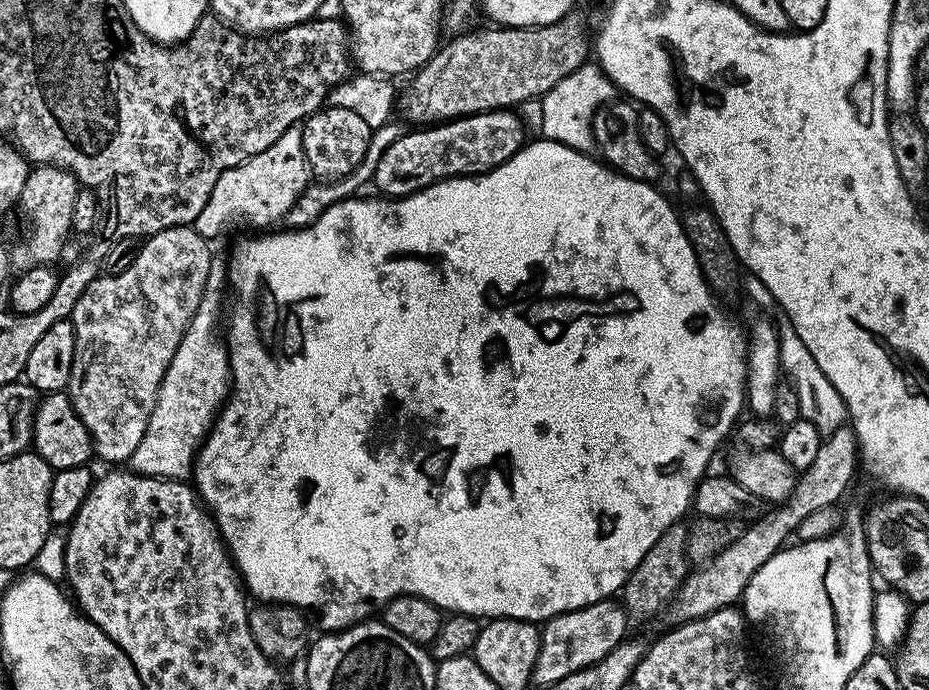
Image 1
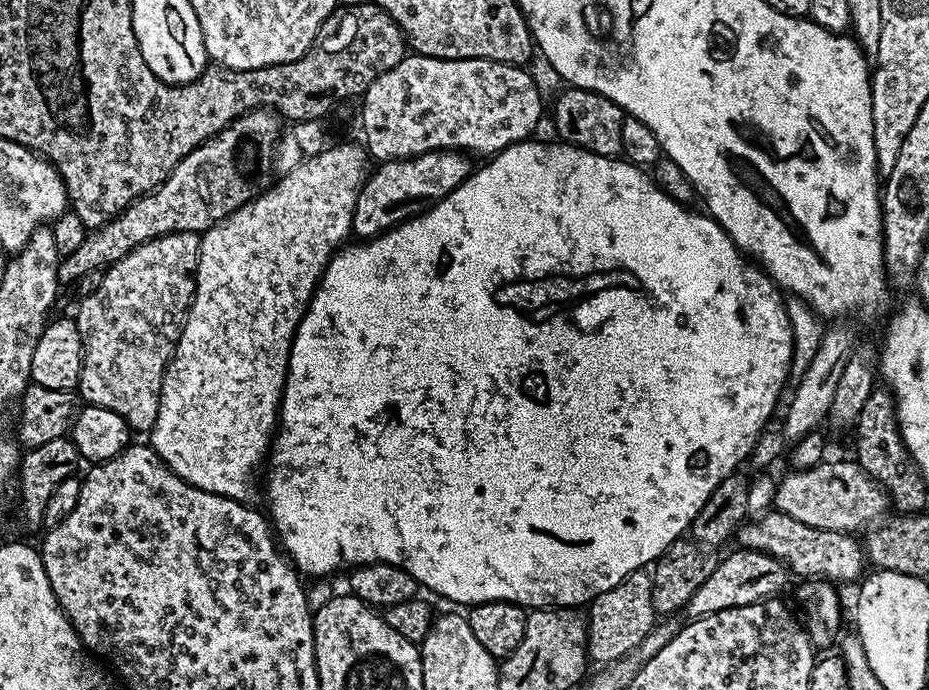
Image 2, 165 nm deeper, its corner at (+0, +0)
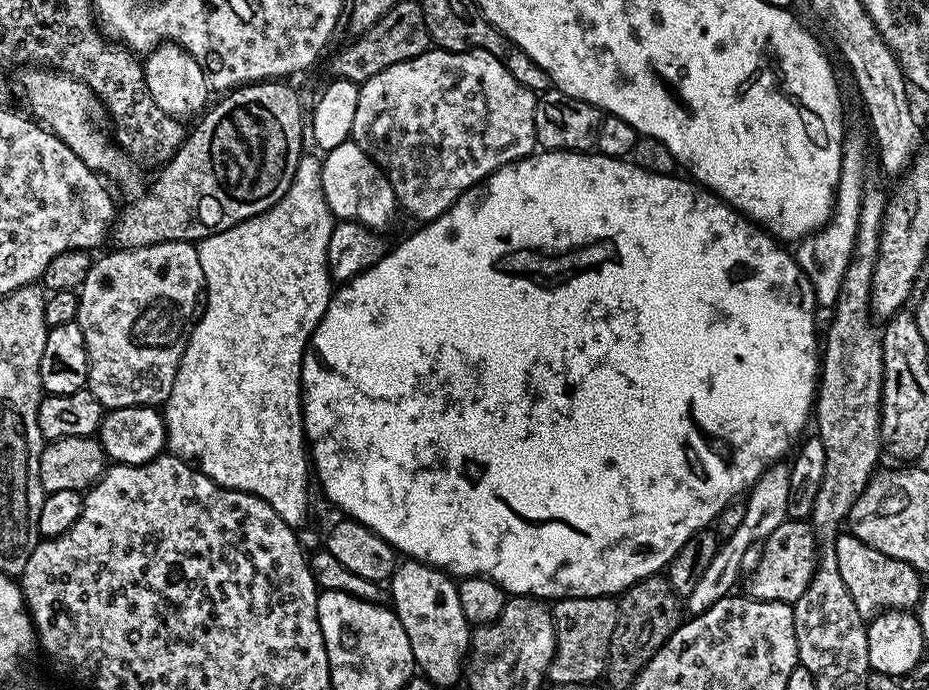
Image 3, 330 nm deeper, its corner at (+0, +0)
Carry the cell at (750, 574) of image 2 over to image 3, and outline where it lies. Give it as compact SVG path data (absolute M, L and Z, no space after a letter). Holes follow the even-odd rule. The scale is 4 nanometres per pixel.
M786 519L764 544L761 562L756 569L747 573L747 595L754 600L793 605L798 598L802 598L806 586L810 586L810 578L814 578L816 573L816 535L812 533L812 525L808 520Z

